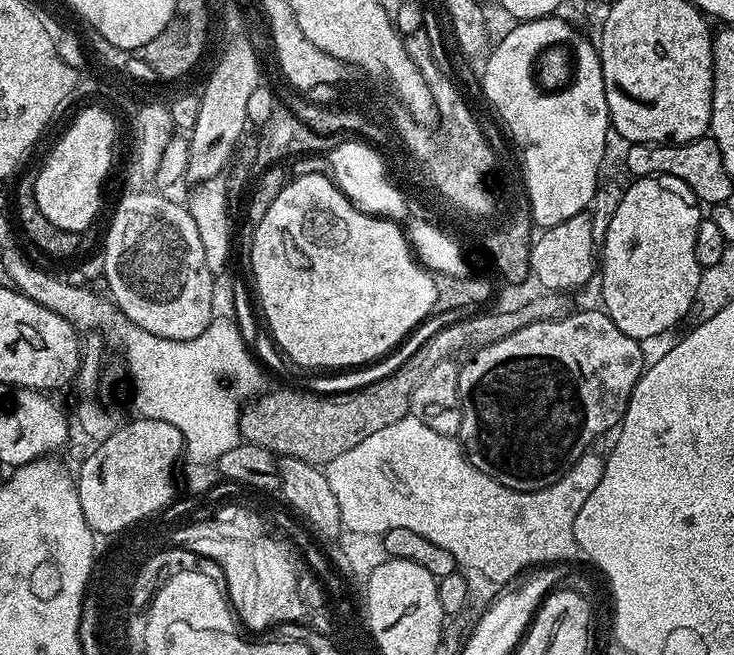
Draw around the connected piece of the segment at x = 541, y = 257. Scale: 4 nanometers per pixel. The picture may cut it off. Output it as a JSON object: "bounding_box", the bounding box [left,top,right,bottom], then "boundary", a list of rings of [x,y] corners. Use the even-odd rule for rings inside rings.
{"bounding_box":[530,211,597,294],"boundary":[[[587,211],[558,222],[558,226],[543,229],[532,241],[530,254],[530,272],[541,284],[541,289],[557,294],[572,294],[588,279],[594,276],[594,253],[597,247],[591,237],[591,218]]]}

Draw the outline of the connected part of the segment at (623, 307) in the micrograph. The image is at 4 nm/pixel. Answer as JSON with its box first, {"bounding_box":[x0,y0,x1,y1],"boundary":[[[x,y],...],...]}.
{"bounding_box":[598,176,702,340],"boundary":[[[641,176],[631,181],[621,194],[618,210],[611,219],[603,247],[598,252],[598,280],[600,296],[604,299],[603,311],[630,338],[642,340],[652,334],[675,329],[675,324],[684,315],[693,311],[695,292],[698,290],[701,274],[700,263],[694,250],[698,226],[702,219],[701,205],[696,196],[682,182],[673,176]]]}

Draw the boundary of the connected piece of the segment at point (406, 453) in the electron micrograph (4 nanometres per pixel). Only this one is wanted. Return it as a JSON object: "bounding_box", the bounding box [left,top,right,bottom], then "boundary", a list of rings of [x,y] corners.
{"bounding_box":[326,414,605,584],"boundary":[[[409,414],[394,422],[394,426],[370,434],[370,438],[358,442],[354,450],[338,454],[338,458],[326,465],[326,475],[330,490],[334,490],[334,498],[338,498],[340,523],[347,531],[383,536],[395,528],[418,530],[418,534],[430,538],[434,546],[450,550],[461,569],[477,572],[496,584],[504,584],[514,579],[523,568],[556,566],[561,563],[559,560],[577,555],[574,518],[578,518],[578,510],[582,510],[594,486],[602,482],[604,462],[605,457],[589,450],[570,466],[570,470],[566,470],[566,474],[562,474],[562,478],[558,478],[558,482],[533,492],[510,490],[510,486],[502,486],[502,482],[490,478],[490,474],[482,474],[478,466],[470,463],[457,437],[438,434],[438,430],[426,426],[423,418]]]}

